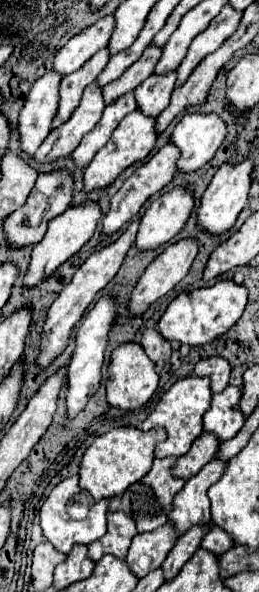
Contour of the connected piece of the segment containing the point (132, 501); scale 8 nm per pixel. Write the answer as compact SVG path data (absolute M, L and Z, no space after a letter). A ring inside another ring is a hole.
M174 457L154 459L154 465L144 479L140 479L136 485L130 485L122 497L110 499L110 511L122 511L122 513L130 515L136 521L138 533L150 533L150 531L166 525L166 521L168 521L166 515L172 509L172 499L186 483L186 481L180 481L180 479L172 477L174 463L176 463Z

